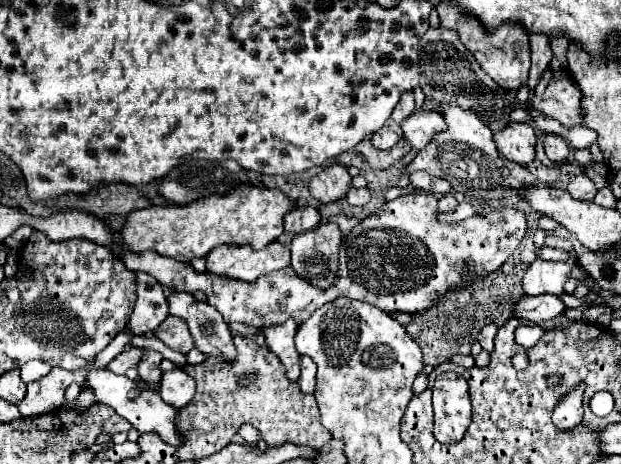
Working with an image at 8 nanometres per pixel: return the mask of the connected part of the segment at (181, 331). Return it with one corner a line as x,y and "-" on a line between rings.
167,317
163,323
161,323
161,329
155,331
155,337
159,337
167,347
187,355
195,343
193,343
193,337
185,325
185,321
181,321
179,317

